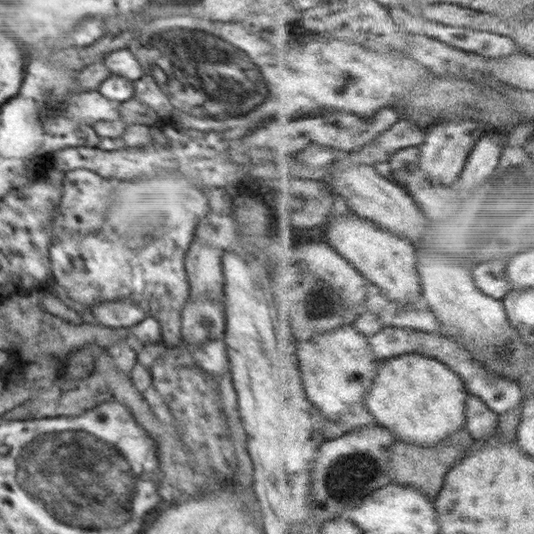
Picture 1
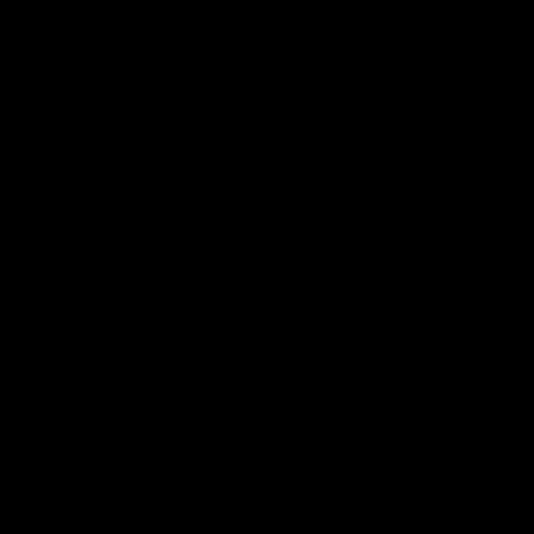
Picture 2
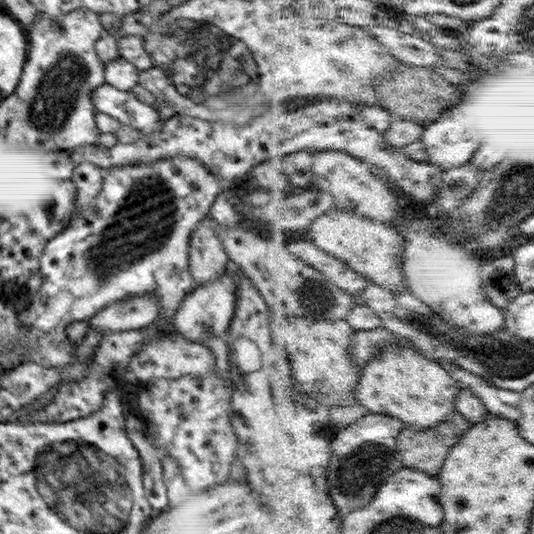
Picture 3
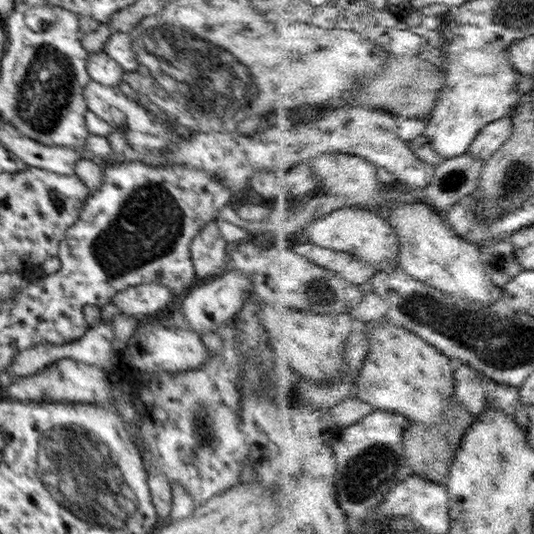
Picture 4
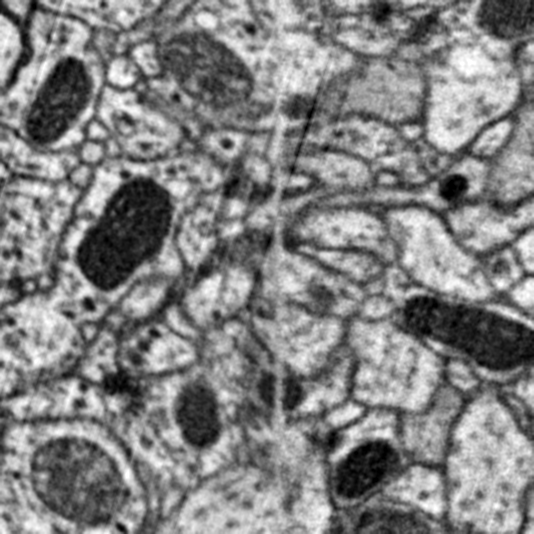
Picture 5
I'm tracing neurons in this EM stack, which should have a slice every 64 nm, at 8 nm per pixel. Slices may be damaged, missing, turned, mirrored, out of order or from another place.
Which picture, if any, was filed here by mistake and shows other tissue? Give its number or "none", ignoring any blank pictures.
none

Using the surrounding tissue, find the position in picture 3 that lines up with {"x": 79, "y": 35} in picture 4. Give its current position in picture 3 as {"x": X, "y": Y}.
{"x": 98, "y": 38}

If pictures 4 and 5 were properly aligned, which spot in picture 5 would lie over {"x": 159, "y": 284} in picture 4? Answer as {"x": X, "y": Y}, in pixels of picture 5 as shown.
{"x": 152, "y": 290}

